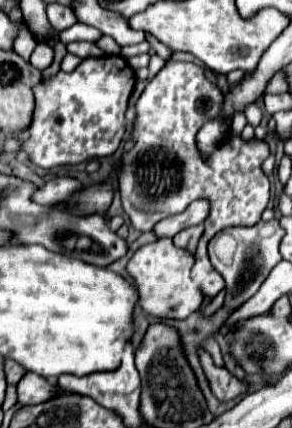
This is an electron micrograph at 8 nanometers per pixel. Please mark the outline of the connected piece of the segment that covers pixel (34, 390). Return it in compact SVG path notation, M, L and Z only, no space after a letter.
M28 371L16 385L18 389L18 403L20 405L34 405L34 403L42 403L46 401L54 391L60 391L58 385L48 383L46 379L42 379L40 375L34 375L32 371Z

